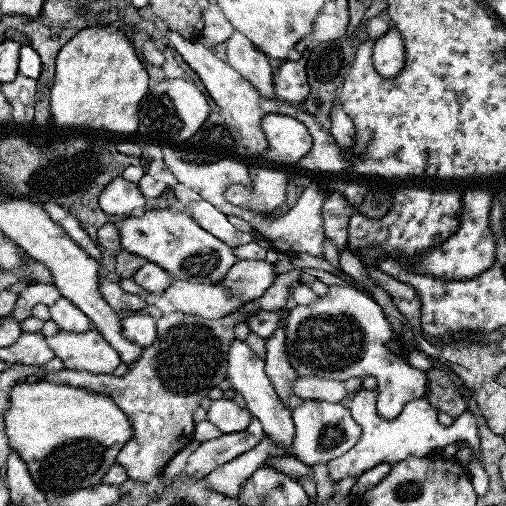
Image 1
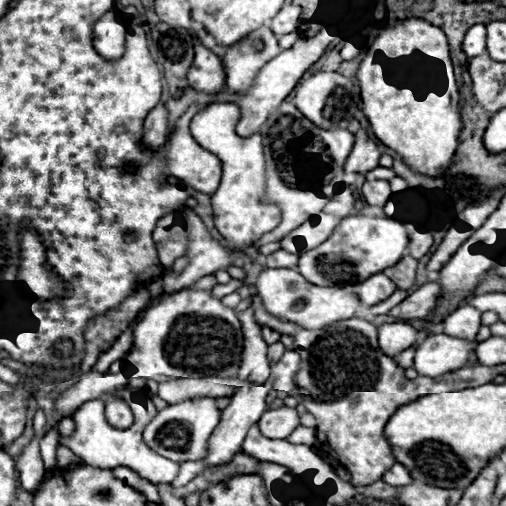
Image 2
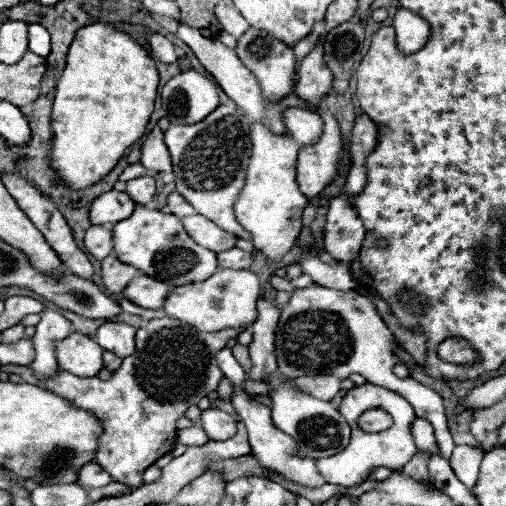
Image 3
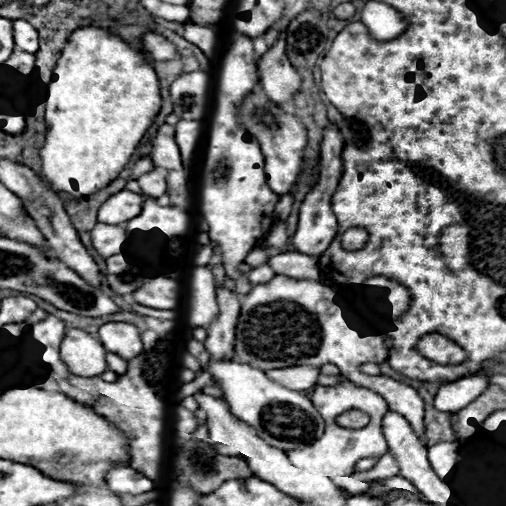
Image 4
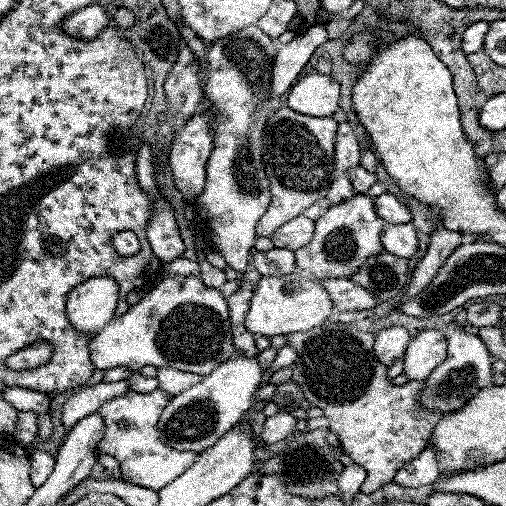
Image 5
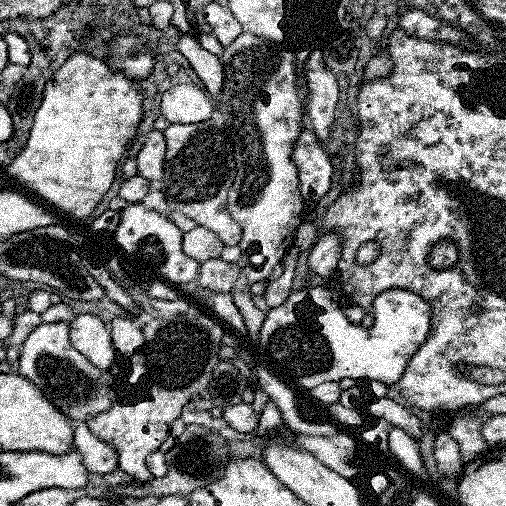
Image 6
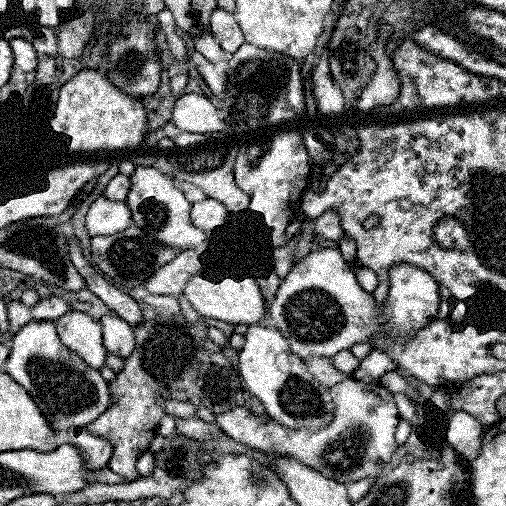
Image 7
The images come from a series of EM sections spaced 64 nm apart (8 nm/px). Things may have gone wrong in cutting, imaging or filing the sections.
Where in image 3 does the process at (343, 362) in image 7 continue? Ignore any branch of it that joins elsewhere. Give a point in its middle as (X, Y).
(324, 387)

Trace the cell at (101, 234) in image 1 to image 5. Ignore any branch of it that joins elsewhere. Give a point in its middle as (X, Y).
(400, 240)

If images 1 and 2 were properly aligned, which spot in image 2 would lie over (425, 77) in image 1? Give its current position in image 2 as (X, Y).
(76, 64)

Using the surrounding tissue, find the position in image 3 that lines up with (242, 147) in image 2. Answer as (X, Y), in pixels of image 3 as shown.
(274, 147)

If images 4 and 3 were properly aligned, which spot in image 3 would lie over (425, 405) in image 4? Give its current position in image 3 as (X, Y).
(449, 410)

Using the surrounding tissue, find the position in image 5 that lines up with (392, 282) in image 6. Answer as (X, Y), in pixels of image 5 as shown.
(103, 270)

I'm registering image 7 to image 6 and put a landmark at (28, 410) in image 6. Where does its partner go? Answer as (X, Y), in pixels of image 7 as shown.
(20, 409)

